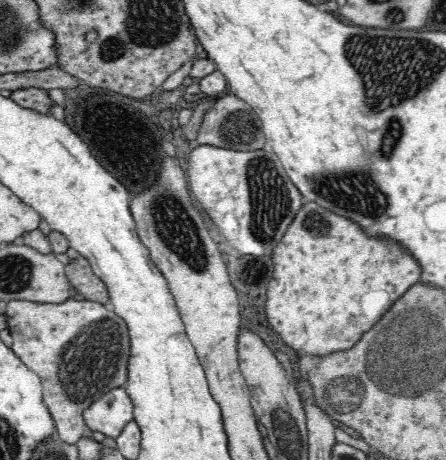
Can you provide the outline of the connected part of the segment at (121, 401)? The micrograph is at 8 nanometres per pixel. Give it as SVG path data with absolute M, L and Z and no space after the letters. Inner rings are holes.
M126 388L110 390L94 401L83 412L83 420L90 431L104 433L105 436L118 437L122 428L134 420L134 404Z

